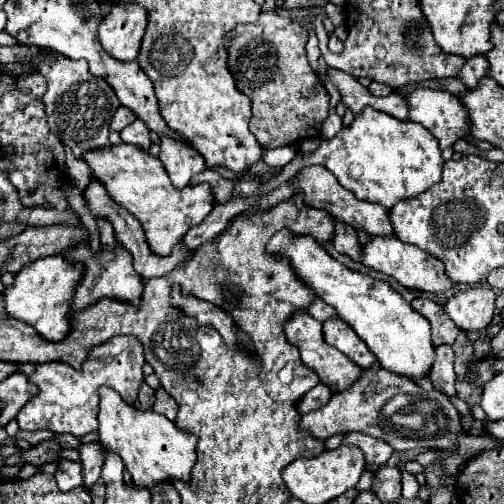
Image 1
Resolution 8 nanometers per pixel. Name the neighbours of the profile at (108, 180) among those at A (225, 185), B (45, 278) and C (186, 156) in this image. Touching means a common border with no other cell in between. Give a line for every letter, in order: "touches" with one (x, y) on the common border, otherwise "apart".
A: touches (211, 193)
B: apart
C: touches (168, 175)

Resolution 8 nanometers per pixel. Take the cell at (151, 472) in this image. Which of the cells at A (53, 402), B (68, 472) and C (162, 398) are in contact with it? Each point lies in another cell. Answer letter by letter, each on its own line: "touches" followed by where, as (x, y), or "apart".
A: touches (99, 401)
B: apart
C: touches (162, 414)

